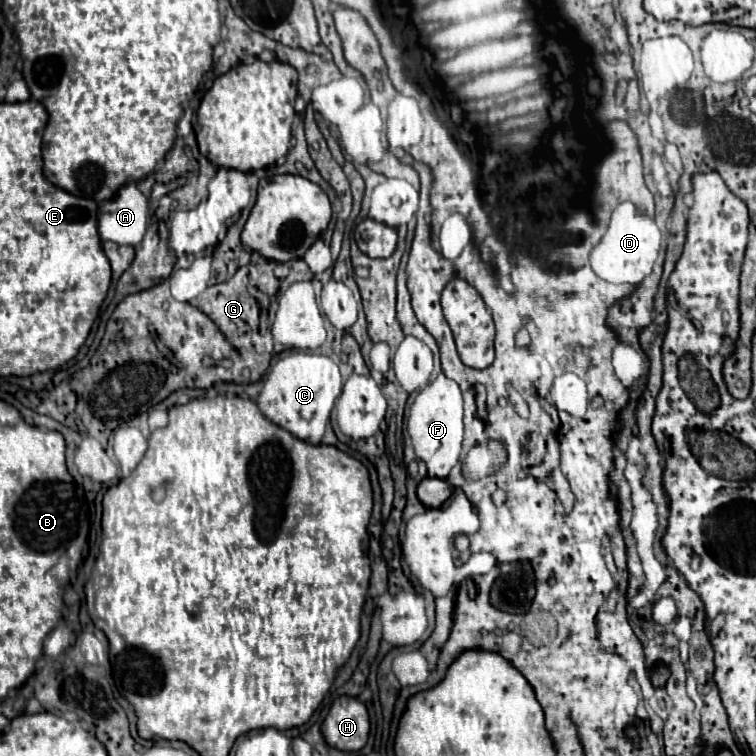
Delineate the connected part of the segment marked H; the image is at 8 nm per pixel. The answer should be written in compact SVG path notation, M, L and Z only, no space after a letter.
M339 696L333 702L321 730L329 746L347 752L361 750L367 744L371 730L369 712L357 698Z

